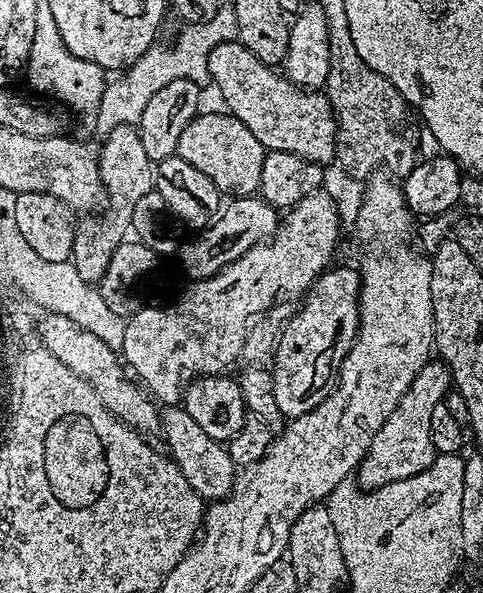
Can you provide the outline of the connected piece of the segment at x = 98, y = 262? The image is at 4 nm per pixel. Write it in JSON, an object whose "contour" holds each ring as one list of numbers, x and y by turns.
{"contour":[[136,126,113,127,113,131,106,133,102,140,103,146,97,149,97,158,100,181,106,193,105,208,78,218,71,252,71,261,81,279,92,283,98,283,103,278,109,267,109,259,113,259,113,251,117,251,119,244,132,232,131,220,137,199,155,189,153,163,149,155,145,155,145,146,141,144,141,135]]}

